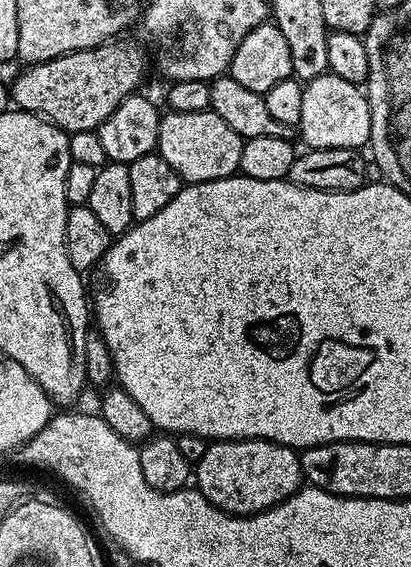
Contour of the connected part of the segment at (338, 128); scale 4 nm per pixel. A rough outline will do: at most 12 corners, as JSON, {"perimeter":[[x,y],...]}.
{"perimeter":[[331,72],[303,83],[305,147],[364,148],[367,93]]}

